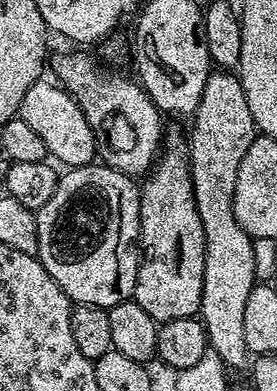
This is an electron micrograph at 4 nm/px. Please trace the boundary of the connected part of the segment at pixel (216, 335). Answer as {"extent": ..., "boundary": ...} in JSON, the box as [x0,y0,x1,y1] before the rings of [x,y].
{"extent":[187,70,256,369],"boundary":[[[229,70],[210,71],[199,106],[191,117],[193,133],[187,139],[189,171],[193,175],[195,206],[203,222],[205,235],[205,274],[199,319],[209,336],[209,347],[219,356],[226,369],[250,363],[251,353],[243,338],[243,310],[247,294],[256,281],[253,237],[235,222],[233,199],[239,166],[255,135],[247,94],[243,94],[240,75]]]}

